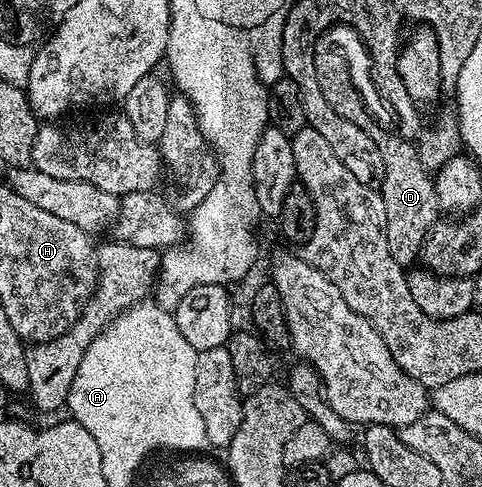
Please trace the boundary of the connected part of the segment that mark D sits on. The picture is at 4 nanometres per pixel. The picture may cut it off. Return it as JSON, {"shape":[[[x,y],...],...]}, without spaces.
{"shape":[[[326,42],[316,44],[313,70],[317,73],[317,86],[321,86],[321,94],[325,94],[325,102],[329,102],[329,106],[333,106],[333,110],[337,110],[341,118],[349,118],[353,126],[361,126],[361,130],[365,130],[365,134],[369,134],[369,138],[377,142],[383,163],[381,195],[385,202],[389,254],[393,254],[393,262],[404,266],[414,265],[420,259],[428,232],[435,227],[441,216],[432,173],[421,166],[419,149],[412,141],[410,144],[405,137],[390,132],[385,125],[375,121],[374,114],[367,109],[367,104],[351,77],[351,64],[341,49],[330,48]]]}

